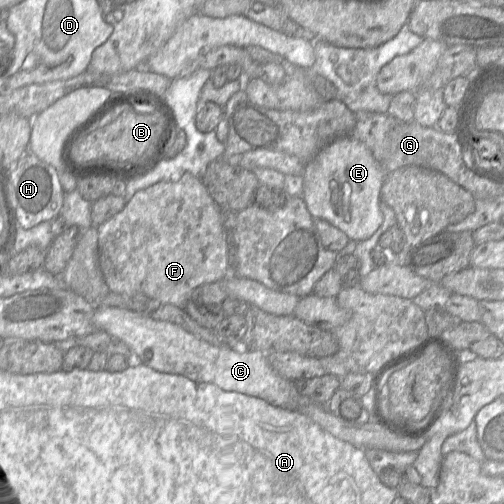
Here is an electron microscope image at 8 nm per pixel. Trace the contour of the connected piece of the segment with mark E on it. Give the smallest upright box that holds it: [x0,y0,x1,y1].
[301,136,386,241]

